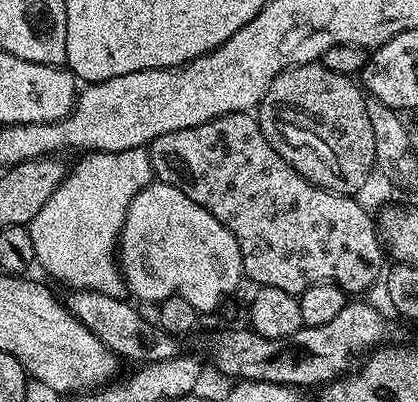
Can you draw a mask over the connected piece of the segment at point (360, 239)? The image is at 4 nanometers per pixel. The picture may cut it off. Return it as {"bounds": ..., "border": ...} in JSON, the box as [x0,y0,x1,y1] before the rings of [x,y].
{"bounds":[147,112,386,298],"border":[[[252,112],[226,114],[206,122],[202,126],[190,126],[186,130],[174,130],[170,134],[162,134],[147,145],[147,150],[152,163],[153,177],[159,183],[169,184],[182,190],[182,194],[186,194],[186,198],[190,198],[194,202],[198,202],[198,206],[210,210],[210,214],[214,214],[214,218],[218,218],[218,222],[222,222],[222,226],[226,226],[226,230],[230,230],[230,234],[234,234],[242,256],[244,276],[247,279],[252,279],[253,285],[286,290],[286,294],[299,298],[304,291],[315,284],[337,284],[345,294],[364,294],[360,292],[366,291],[376,279],[376,283],[381,279],[386,268],[386,263],[384,264],[386,249],[380,238],[377,221],[373,217],[372,220],[368,217],[368,212],[359,204],[359,199],[351,196],[339,196],[337,192],[328,192],[324,188],[314,186],[306,178],[302,178],[302,174],[298,174],[294,170],[294,166],[290,166],[286,162],[286,158],[282,158],[282,154],[278,154],[278,150],[274,150],[274,146],[270,146],[270,142],[266,142],[260,129],[260,121]]]}

